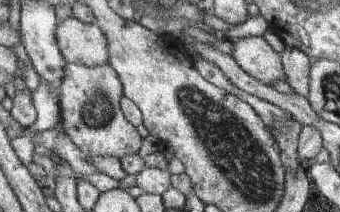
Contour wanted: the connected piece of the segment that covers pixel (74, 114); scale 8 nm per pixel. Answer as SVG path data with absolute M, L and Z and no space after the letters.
M68 63L59 89L59 108L64 132L71 142L88 157L118 157L137 154L143 139L124 116L120 107L123 85L112 66L86 67Z

